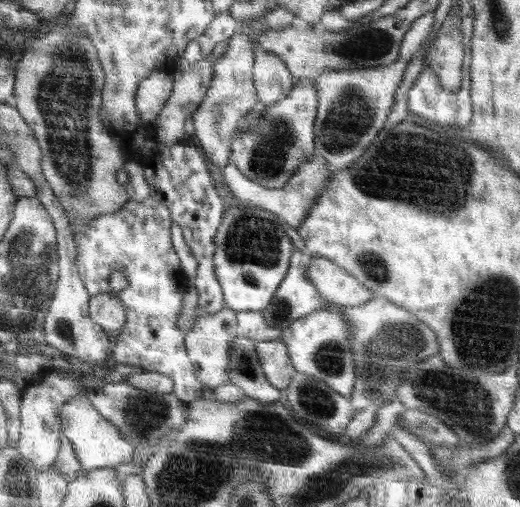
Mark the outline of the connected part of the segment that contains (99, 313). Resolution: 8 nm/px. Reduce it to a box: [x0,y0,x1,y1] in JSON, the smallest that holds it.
[88,293,128,337]

